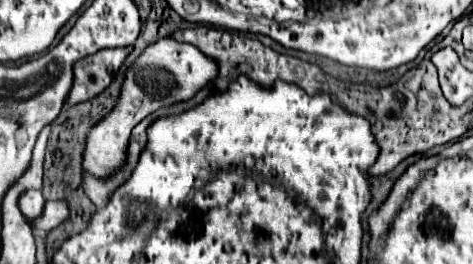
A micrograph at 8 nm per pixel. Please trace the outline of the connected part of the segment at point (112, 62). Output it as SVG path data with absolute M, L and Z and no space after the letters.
M132 47L122 49L102 49L96 55L90 55L74 65L74 85L68 95L68 103L76 105L86 99L102 93L112 77L122 67L124 59L130 55Z

